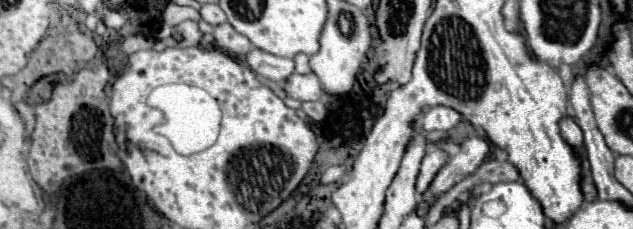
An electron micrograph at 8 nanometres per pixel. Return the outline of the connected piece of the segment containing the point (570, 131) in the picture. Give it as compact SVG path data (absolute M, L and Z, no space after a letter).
M564 117L560 121L560 127L562 127L562 137L566 139L566 143L570 143L580 153L580 147L582 147L582 131L576 125L574 117Z

